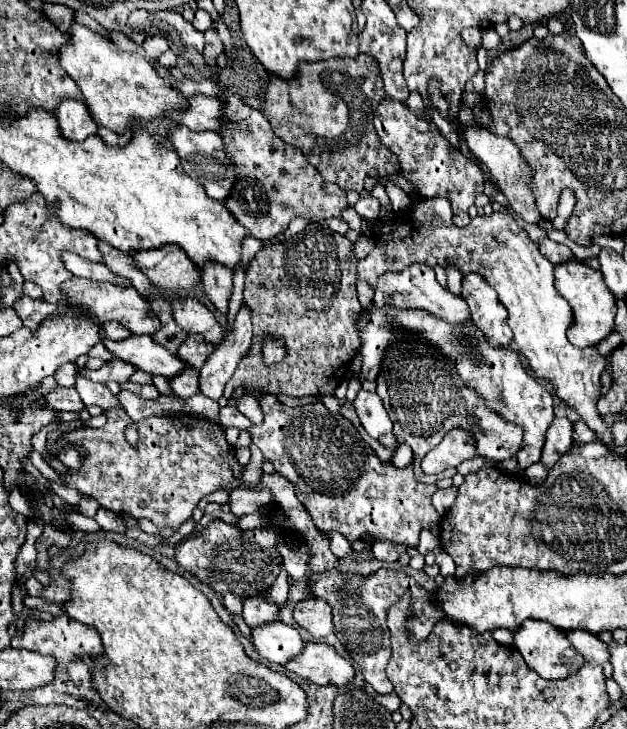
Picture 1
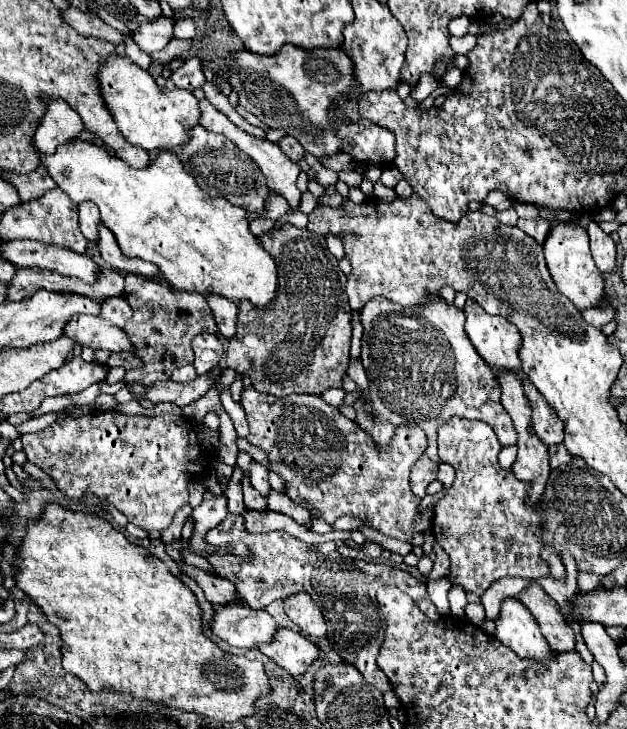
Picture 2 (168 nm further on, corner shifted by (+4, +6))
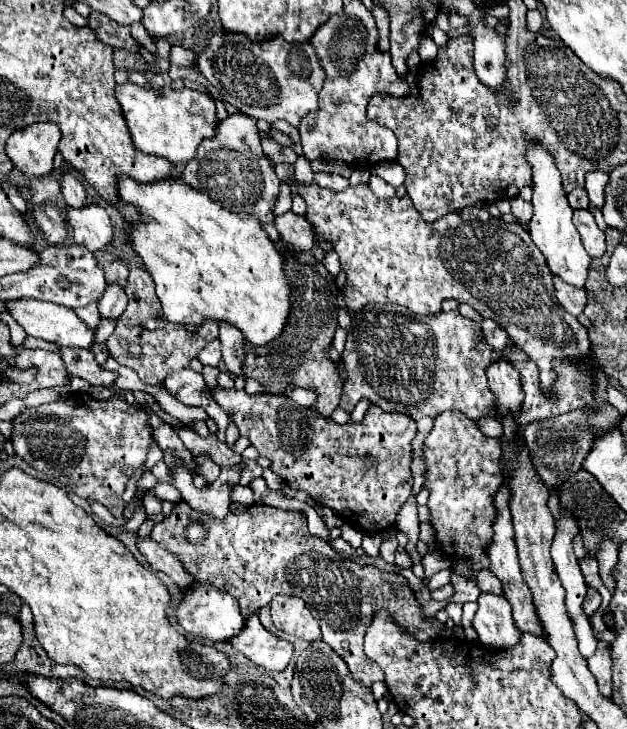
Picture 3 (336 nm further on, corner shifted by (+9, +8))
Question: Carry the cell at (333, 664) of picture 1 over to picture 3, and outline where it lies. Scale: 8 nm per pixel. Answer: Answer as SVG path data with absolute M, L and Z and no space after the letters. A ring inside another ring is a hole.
M248 615L244 629L230 637L228 643L246 655L254 665L268 671L284 671L294 653L292 645L266 631L256 615Z

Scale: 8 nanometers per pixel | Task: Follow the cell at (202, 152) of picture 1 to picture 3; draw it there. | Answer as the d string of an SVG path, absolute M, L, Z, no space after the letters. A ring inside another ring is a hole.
M238 111L220 121L220 131L216 133L216 139L204 139L204 143L200 143L196 159L188 163L188 167L184 167L184 183L208 195L212 201L218 201L228 211L244 211L260 219L270 239L280 241L278 229L274 225L274 205L280 193L280 179L276 177L274 167L262 153L256 119Z

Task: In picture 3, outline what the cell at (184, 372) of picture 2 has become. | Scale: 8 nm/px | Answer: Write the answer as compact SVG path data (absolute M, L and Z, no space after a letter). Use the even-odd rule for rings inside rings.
M182 369L180 373L172 373L168 375L162 385L168 389L168 393L172 393L180 403L184 405L194 405L200 407L200 399L204 399L204 379L202 373L188 369Z

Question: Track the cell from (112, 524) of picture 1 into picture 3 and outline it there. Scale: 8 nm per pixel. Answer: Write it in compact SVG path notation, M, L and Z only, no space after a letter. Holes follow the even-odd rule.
M141 504L137 508L133 517L125 523L126 530L132 531L132 532L137 531L141 526L141 524L145 521L145 519L146 519L146 511L145 511L144 505Z

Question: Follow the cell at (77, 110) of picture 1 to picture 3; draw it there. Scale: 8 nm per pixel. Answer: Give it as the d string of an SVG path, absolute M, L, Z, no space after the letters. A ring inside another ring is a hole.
M46 121L14 131L6 141L12 165L28 177L44 177L52 171L52 159L60 141L60 129Z

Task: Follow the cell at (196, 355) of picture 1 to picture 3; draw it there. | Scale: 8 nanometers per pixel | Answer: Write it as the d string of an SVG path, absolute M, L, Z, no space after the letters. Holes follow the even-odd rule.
M212 341L210 347L204 347L204 351L198 355L200 363L202 365L210 365L210 367L218 367L220 359L222 359L222 353L220 353L220 341Z

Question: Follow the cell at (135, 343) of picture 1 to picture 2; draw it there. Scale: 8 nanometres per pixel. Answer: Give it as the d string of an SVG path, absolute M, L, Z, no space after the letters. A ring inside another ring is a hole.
M71 317L69 325L65 325L65 335L75 339L79 345L89 345L91 349L135 353L135 345L127 337L127 333L123 329L117 329L115 325L109 325L109 321L105 321L103 317Z

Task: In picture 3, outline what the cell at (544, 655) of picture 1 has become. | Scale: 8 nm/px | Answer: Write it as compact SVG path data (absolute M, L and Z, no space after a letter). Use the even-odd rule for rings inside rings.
M482 593L478 597L478 611L472 619L472 627L478 633L482 645L496 649L514 647L522 635L512 623L510 603L506 603L504 595L492 593Z

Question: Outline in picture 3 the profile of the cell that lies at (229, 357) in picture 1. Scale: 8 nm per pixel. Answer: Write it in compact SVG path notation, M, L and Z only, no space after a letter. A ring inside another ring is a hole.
M60 347L60 357L70 377L86 379L90 385L96 385L96 387L110 387L116 381L116 373L100 369L90 349Z

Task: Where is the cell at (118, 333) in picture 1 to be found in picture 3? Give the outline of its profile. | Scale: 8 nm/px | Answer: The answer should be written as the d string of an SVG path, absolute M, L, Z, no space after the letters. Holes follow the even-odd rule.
M108 285L106 287L106 293L104 293L104 299L100 299L98 303L98 309L100 309L100 315L102 317L108 317L108 319L118 319L120 313L124 313L126 309L126 293L120 285Z

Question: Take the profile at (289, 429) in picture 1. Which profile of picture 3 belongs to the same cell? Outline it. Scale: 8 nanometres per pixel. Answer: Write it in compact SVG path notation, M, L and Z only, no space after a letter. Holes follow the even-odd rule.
M208 389L210 395L214 397L214 401L228 413L228 417L232 419L232 423L240 429L240 435L252 439L252 445L260 451L262 457L268 457L272 461L272 471L278 473L292 489L302 489L306 491L316 503L320 505L326 505L330 507L332 511L338 511L342 519L346 519L348 523L353 524L359 529L363 529L366 533L372 534L374 532L374 527L376 527L377 532L388 529L392 527L396 520L398 511L402 507L402 503L410 497L410 489L412 489L412 475L410 475L410 441L412 437L416 435L416 423L404 415L404 413L386 413L382 411L378 405L372 405L368 409L368 425L366 423L354 423L354 421L348 421L344 425L338 425L334 423L332 419L320 419L320 415L316 415L310 407L300 407L298 403L292 403L292 399L284 399L282 395L250 395L246 391L236 391L236 389Z

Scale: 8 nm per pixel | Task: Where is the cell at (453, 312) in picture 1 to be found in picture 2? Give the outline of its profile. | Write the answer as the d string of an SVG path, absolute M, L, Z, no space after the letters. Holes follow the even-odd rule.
M439 295L429 297L429 301L425 301L421 305L413 305L413 307L397 305L397 303L389 301L387 297L373 297L369 301L369 305L365 305L361 311L361 323L363 323L361 359L363 359L365 373L369 377L369 397L371 397L371 405L375 409L377 419L371 421L371 417L363 411L363 401L359 399L353 405L355 413L357 413L355 423L367 435L371 435L371 439L377 445L389 443L399 425L417 425L425 431L429 445L427 445L425 453L415 461L413 469L411 469L411 477L409 477L411 489L417 497L425 497L427 485L437 479L437 461L431 461L431 453L433 453L433 447L437 441L437 427L441 427L451 417L481 419L495 429L499 443L503 447L517 445L517 431L513 427L513 421L499 401L501 391L499 391L495 373L493 373L493 369L489 369L489 365L481 359L477 349L469 341L469 337L463 329L463 315L465 313L461 309L457 309L453 303L447 303Z

